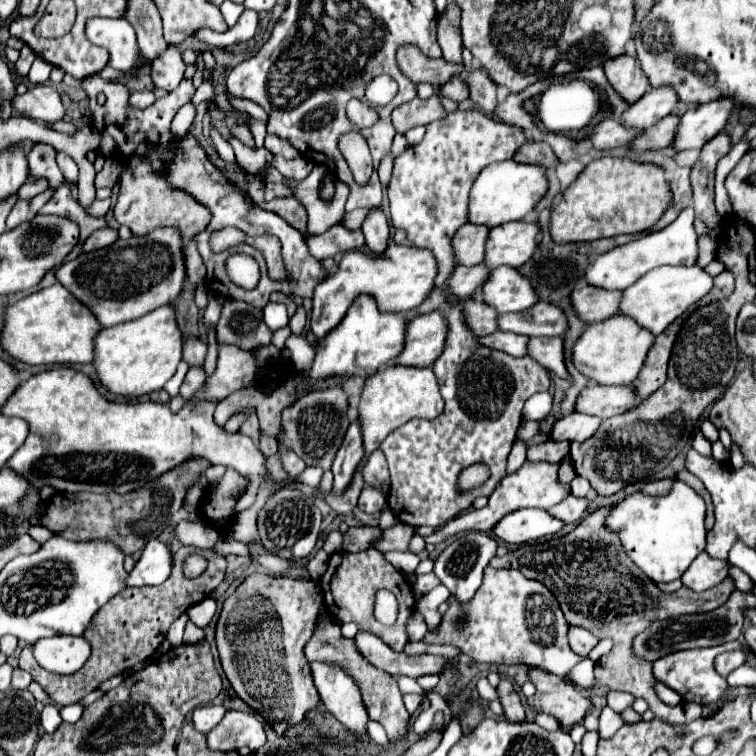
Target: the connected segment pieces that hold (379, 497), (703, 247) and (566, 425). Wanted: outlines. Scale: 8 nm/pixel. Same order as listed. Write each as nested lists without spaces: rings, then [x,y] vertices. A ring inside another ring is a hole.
[[[364,487],[362,493],[360,493],[360,501],[358,501],[358,507],[366,513],[378,513],[386,503],[386,497],[382,491],[374,489],[374,487]]]
[[[708,235],[698,237],[698,265],[706,267],[714,259],[714,241],[708,241]]]
[[[570,413],[568,417],[562,417],[554,421],[548,439],[550,441],[586,441],[594,431],[598,431],[600,419],[582,415],[582,413]]]

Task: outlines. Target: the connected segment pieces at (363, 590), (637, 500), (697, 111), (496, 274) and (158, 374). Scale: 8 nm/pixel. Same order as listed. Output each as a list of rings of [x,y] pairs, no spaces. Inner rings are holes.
[[[366,549],[366,551],[350,553],[350,555],[338,553],[338,555],[332,555],[328,563],[336,571],[336,579],[330,581],[330,589],[332,589],[332,595],[334,595],[334,603],[336,603],[336,619],[340,623],[354,621],[360,631],[370,631],[370,633],[378,635],[394,651],[402,651],[404,645],[408,643],[406,621],[408,621],[408,617],[414,611],[414,593],[412,593],[410,583],[404,577],[404,573],[398,571],[398,569],[394,569],[384,559],[384,555],[380,551],[376,551],[376,549]],[[346,575],[350,575],[350,581],[348,581]],[[378,589],[388,589],[398,599],[398,619],[396,619],[394,625],[382,625],[382,623],[378,623],[374,619],[374,601],[376,601],[376,591]]]
[[[676,479],[672,493],[666,497],[642,497],[642,493],[626,495],[608,515],[606,527],[616,531],[628,557],[656,583],[680,579],[690,563],[704,551],[706,505],[700,495],[684,481]]]
[[[720,99],[704,105],[692,105],[680,117],[678,131],[672,141],[674,151],[702,149],[706,141],[710,141],[714,135],[718,135],[724,129],[732,109],[734,103],[730,103],[728,99]]]
[[[512,267],[494,269],[484,281],[480,297],[486,305],[494,307],[496,313],[522,311],[522,307],[530,307],[530,303],[538,301],[534,287],[530,287],[530,283],[526,283],[526,279]]]
[[[170,305],[158,307],[140,319],[118,323],[98,331],[94,339],[94,369],[100,383],[122,397],[140,397],[158,391],[176,373],[182,359],[182,331]]]

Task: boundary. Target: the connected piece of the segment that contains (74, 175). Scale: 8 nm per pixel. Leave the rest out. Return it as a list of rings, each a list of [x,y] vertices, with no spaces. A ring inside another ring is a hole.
[[[58,153],[58,165],[62,169],[62,175],[66,181],[72,181],[72,183],[78,183],[78,165],[76,161],[66,155],[66,153]]]

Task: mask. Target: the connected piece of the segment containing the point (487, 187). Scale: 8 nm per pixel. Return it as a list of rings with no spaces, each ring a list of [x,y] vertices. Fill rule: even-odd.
[[[514,159],[490,163],[478,175],[472,191],[470,191],[470,207],[468,207],[468,223],[496,227],[508,221],[520,221],[528,213],[534,211],[534,205],[548,191],[548,181],[544,175],[544,167],[518,163]]]

